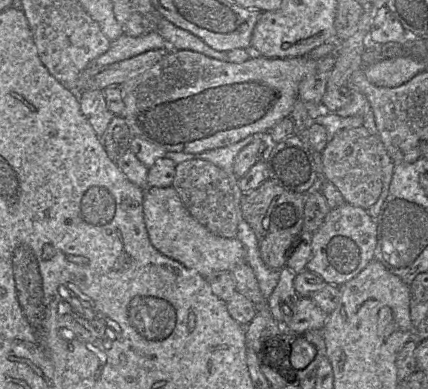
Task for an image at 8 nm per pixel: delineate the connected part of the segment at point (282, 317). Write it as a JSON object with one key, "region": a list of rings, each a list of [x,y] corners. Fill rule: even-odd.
{"region":[[[286,266],[279,273],[278,284],[267,302],[273,318],[281,324],[288,321],[294,305],[300,299],[300,295],[294,288],[294,279],[297,273]]]}

